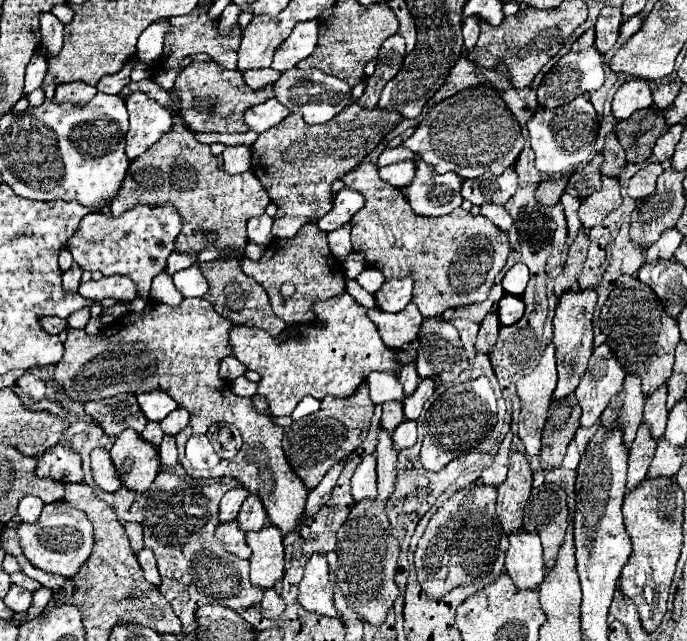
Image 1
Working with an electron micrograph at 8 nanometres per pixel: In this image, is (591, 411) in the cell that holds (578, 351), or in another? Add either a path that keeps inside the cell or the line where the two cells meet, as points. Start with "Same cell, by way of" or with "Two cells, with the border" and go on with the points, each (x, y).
Two cells, with the border (575, 393), (577, 386), (581, 383), (581, 378), (585, 375), (585, 372), (587, 371), (588, 363), (590, 357), (592, 356), (594, 348)

